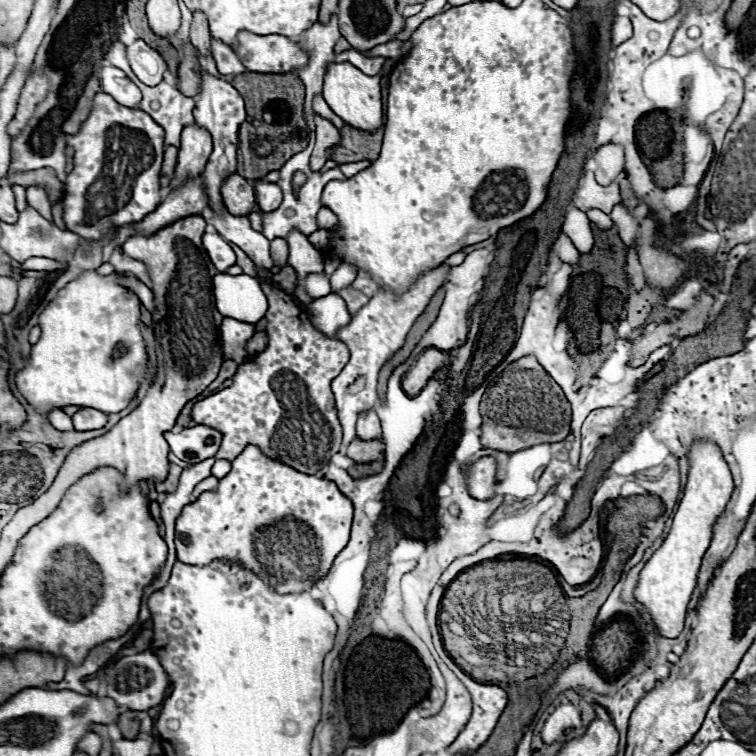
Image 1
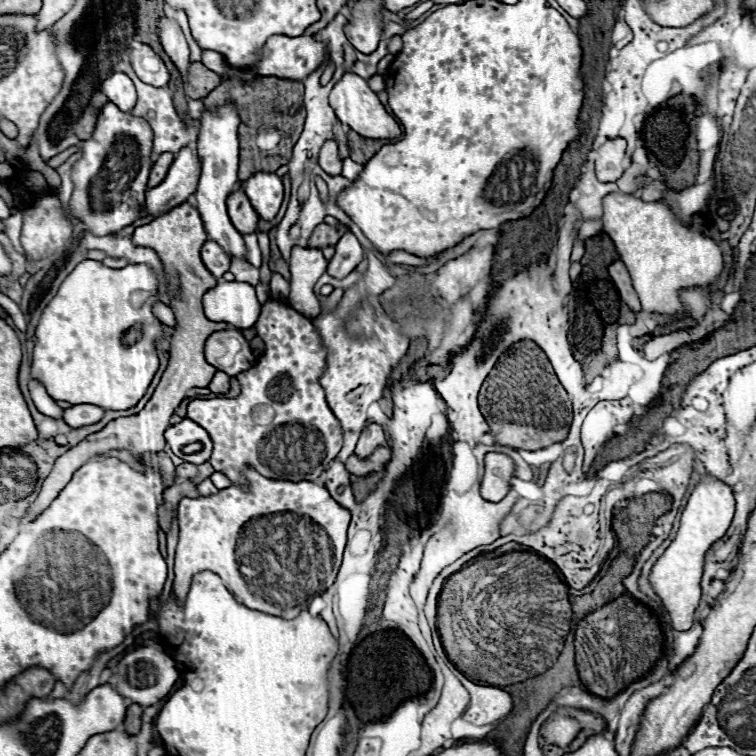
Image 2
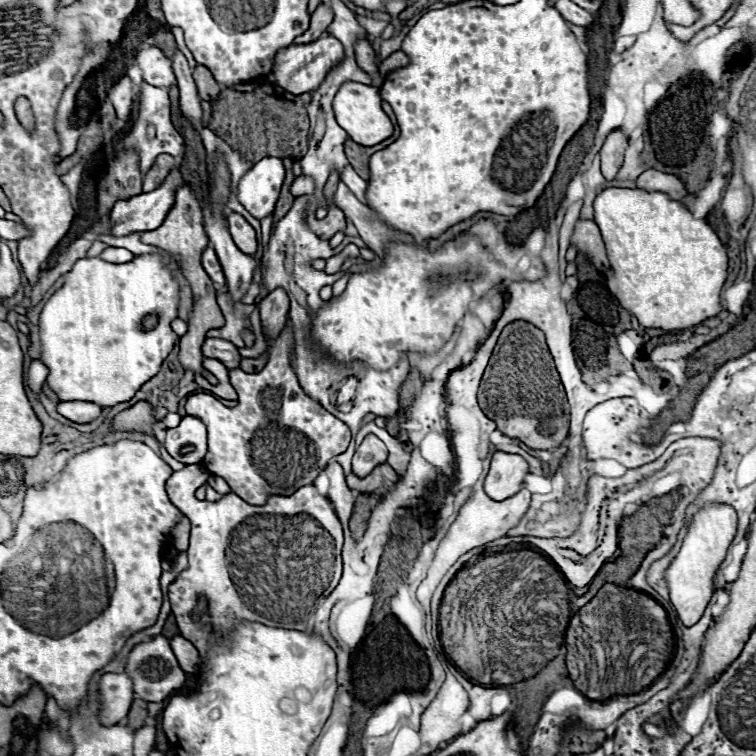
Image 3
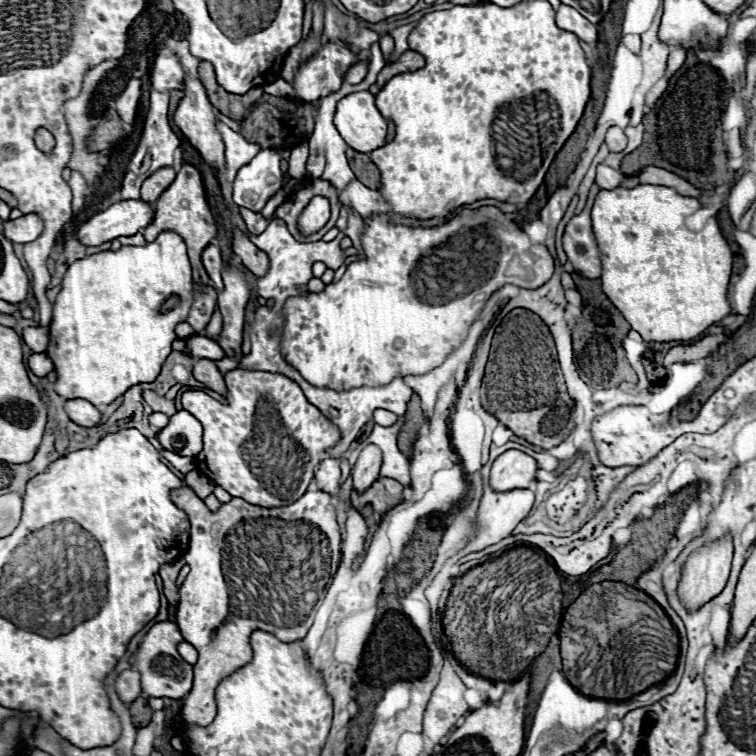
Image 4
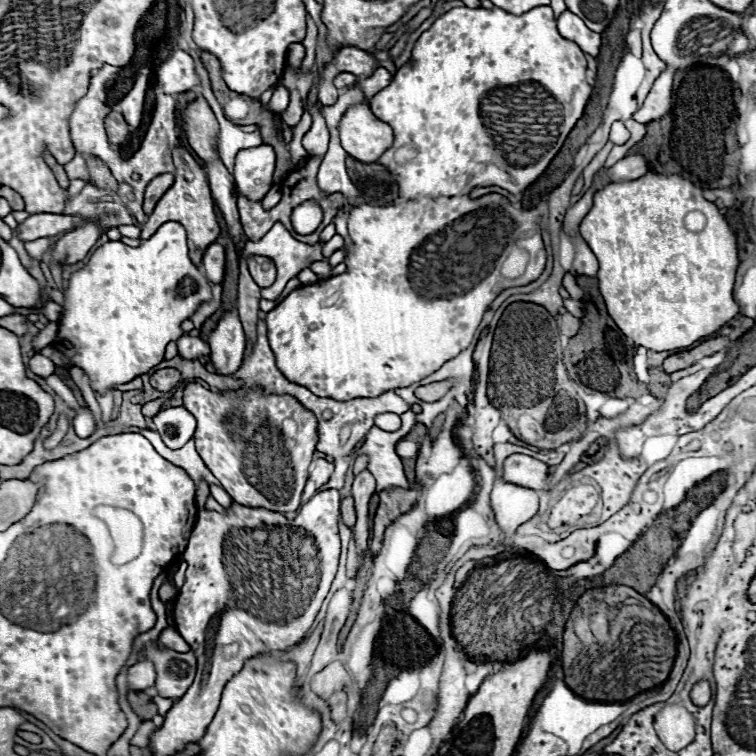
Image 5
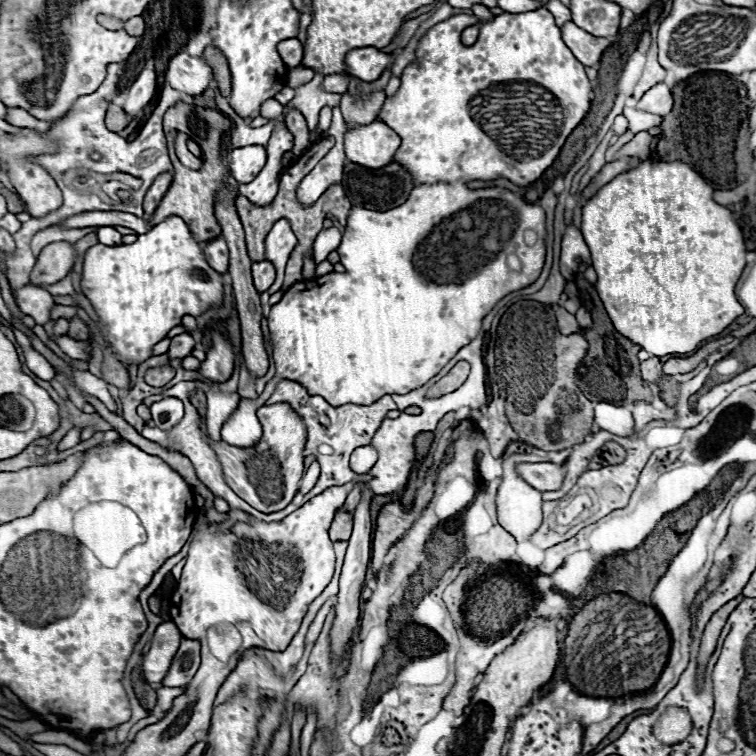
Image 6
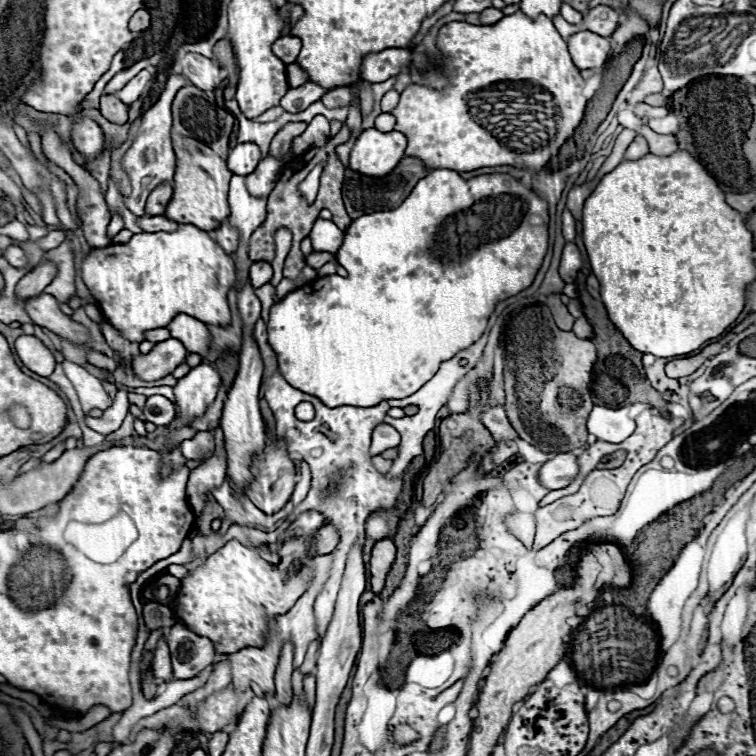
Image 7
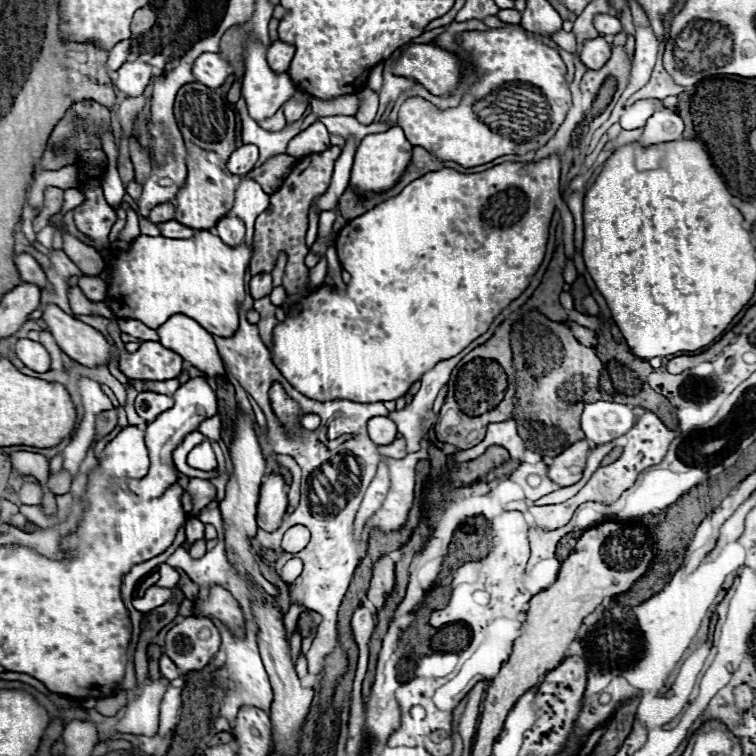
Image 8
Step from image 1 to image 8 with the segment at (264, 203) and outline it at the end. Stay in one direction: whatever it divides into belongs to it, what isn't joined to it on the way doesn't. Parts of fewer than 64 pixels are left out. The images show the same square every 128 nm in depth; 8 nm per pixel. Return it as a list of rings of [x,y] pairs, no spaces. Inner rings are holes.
[[[244,144],[232,152],[228,160],[228,170],[236,176],[244,176],[250,170],[254,170],[256,160],[258,160],[258,148],[254,144]]]

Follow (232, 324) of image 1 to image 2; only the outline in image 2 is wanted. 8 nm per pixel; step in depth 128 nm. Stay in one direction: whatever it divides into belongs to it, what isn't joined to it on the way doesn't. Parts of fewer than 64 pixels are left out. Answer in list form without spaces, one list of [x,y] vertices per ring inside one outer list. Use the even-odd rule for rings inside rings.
[[[224,328],[214,332],[206,340],[206,360],[228,376],[236,376],[256,362],[240,328]]]

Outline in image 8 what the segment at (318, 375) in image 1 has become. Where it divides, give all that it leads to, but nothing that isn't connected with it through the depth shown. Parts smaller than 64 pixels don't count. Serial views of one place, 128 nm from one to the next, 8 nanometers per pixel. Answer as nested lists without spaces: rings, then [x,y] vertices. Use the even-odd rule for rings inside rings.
[[[268,474],[262,488],[260,488],[260,500],[258,500],[258,526],[264,530],[276,530],[278,522],[282,520],[288,496],[286,496],[286,480],[282,474]]]

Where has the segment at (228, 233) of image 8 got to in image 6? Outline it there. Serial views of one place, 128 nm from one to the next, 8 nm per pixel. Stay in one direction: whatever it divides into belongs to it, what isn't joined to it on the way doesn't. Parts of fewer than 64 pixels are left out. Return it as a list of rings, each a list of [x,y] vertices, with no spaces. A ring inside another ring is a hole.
[[[216,238],[204,246],[204,254],[208,264],[218,272],[224,274],[228,270],[228,248],[222,238]]]

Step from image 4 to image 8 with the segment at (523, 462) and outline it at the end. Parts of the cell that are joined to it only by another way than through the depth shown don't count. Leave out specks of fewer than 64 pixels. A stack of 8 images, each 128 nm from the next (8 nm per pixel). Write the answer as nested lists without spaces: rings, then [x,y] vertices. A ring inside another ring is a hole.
[[[580,440],[572,444],[568,450],[558,454],[554,462],[548,466],[548,478],[556,482],[558,486],[572,486],[582,478],[584,464],[586,464],[586,454],[590,446],[586,440]]]

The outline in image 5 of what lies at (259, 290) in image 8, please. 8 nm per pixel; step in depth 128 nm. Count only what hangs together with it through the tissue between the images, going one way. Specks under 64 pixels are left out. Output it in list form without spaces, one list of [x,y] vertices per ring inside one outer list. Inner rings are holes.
[[[250,256],[248,258],[248,270],[260,288],[268,288],[268,284],[272,284],[276,280],[274,262],[266,256]]]

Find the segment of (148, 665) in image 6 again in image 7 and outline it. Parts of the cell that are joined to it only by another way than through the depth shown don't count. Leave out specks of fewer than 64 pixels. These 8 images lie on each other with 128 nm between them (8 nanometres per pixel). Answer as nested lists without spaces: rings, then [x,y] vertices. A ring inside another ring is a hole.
[[[166,634],[158,640],[158,646],[154,650],[152,672],[154,672],[156,678],[162,678],[162,680],[170,680],[172,678],[172,666],[170,666],[170,652],[168,652]]]

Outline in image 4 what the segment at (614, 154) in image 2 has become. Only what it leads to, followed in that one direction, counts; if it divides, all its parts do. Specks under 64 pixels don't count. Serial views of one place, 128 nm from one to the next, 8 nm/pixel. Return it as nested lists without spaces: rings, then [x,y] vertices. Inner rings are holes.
[[[612,126],[608,132],[606,132],[606,146],[610,152],[622,152],[626,148],[626,136],[624,136],[624,130],[618,128],[618,126]],[[598,166],[598,174],[596,174],[596,184],[602,188],[602,190],[612,190],[612,188],[618,188],[620,182],[624,180],[626,176],[608,168],[608,166]]]

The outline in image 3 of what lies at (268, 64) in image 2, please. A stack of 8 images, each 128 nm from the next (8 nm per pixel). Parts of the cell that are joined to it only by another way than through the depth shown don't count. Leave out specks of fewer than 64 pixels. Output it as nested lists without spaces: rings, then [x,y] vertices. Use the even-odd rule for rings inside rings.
[[[322,36],[310,44],[290,44],[278,50],[268,80],[280,84],[282,88],[288,88],[288,92],[296,92],[296,94],[312,92],[312,88],[318,88],[324,76],[328,74],[328,70],[336,66],[342,58],[344,58],[344,48],[334,36]]]

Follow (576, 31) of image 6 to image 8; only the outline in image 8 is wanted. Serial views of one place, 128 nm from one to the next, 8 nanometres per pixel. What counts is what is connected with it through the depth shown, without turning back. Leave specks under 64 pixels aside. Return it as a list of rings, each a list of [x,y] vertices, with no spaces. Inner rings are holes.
[[[602,36],[590,38],[590,40],[584,42],[584,46],[578,52],[578,56],[580,56],[580,60],[582,60],[582,64],[586,68],[600,70],[608,62],[608,58],[610,58],[610,44]]]

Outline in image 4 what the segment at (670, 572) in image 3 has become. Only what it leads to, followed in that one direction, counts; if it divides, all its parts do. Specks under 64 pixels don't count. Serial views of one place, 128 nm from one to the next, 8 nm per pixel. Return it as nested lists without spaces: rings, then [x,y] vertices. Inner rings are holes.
[[[722,536],[720,540],[714,540],[710,544],[700,546],[698,550],[690,552],[688,560],[682,566],[682,576],[678,582],[678,598],[684,604],[686,610],[694,612],[700,606],[704,606],[706,602],[710,602],[714,596],[718,596],[722,592],[722,588],[726,586],[728,574],[730,574],[730,562],[732,562],[732,536]]]

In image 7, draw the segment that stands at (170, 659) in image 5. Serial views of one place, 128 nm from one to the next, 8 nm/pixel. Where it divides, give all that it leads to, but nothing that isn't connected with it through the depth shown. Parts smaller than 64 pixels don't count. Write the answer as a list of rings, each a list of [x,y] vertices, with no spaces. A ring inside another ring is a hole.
[[[182,624],[170,628],[168,646],[172,654],[174,680],[192,678],[214,662],[214,644]]]

